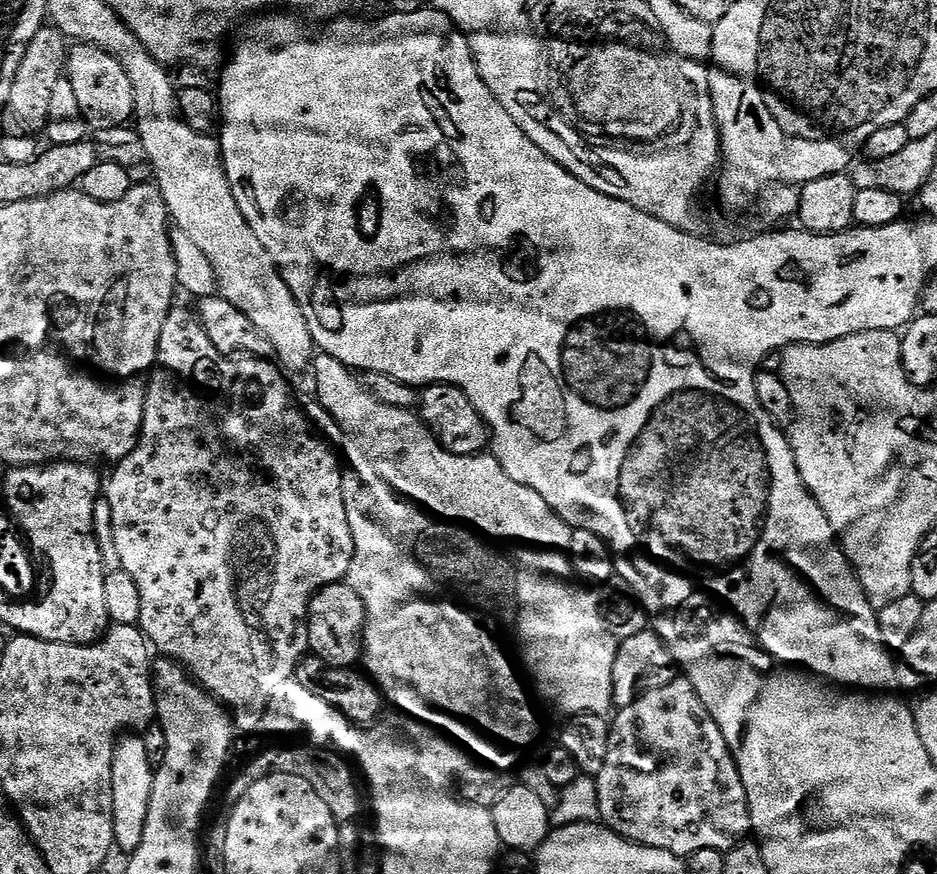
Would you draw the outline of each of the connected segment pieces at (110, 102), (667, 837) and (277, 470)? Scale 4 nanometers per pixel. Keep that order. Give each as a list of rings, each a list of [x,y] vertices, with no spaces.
[[[77,43],[69,51],[66,80],[74,86],[82,112],[89,121],[100,124],[124,124],[134,116],[134,94],[126,70],[115,56],[92,44]]]
[[[678,678],[674,682],[670,682],[670,686],[662,686],[658,690],[650,690],[646,694],[642,694],[637,700],[630,702],[630,706],[619,709],[611,717],[608,730],[606,766],[602,766],[602,770],[595,779],[598,790],[600,820],[613,832],[618,833],[625,840],[632,840],[635,844],[645,844],[647,848],[661,848],[681,858],[687,858],[698,850],[706,850],[707,848],[721,850],[735,848],[736,845],[745,843],[752,832],[752,815],[748,805],[748,795],[746,794],[746,786],[740,777],[736,759],[732,757],[732,751],[718,726],[718,722],[714,722],[710,710],[704,705],[702,698],[696,693],[694,686],[687,678]]]
[[[172,307],[166,326],[162,326],[158,350],[156,369],[148,380],[140,441],[129,456],[113,467],[116,469],[112,477],[106,480],[108,512],[112,515],[110,534],[118,550],[121,569],[138,582],[138,594],[142,594],[138,627],[148,637],[151,647],[182,665],[193,680],[230,710],[239,731],[241,728],[244,732],[252,732],[263,725],[264,711],[270,698],[274,698],[274,690],[278,690],[282,682],[293,679],[296,667],[309,655],[308,608],[313,596],[328,584],[341,583],[352,565],[356,547],[348,517],[348,500],[344,496],[346,468],[342,463],[340,424],[319,402],[300,405],[292,397],[291,386],[284,381],[285,373],[271,359],[233,358],[220,352],[218,346],[210,342],[203,323],[193,309],[191,312],[188,308]]]

